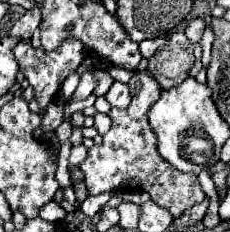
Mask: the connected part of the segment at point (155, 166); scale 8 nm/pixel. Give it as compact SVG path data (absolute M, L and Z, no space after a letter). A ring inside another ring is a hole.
M135 72L129 80L131 88L131 104L125 110L111 108L111 130L103 136L103 144L95 144L87 160L79 166L85 174L85 184L89 194L113 192L113 190L145 190L153 202L167 208L173 216L181 216L187 208L205 200L205 192L197 182L195 174L185 174L173 168L161 154L157 152L157 136L153 136L153 128L149 128L149 108L159 100L161 86L151 80L149 72Z

